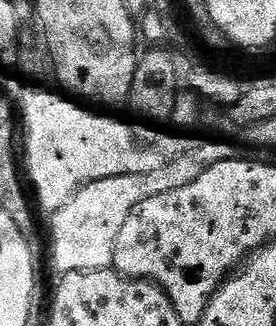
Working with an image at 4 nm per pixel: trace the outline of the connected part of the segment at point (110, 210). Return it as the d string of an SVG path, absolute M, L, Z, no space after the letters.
M209 140L196 152L185 150L170 166L159 168L159 172L111 176L107 180L95 180L78 190L66 206L52 215L53 266L57 269L56 273L63 275L76 270L110 269L115 240L119 240L119 232L127 216L131 216L131 208L135 208L135 204L143 204L143 200L151 200L151 196L163 196L163 192L175 192L175 188L184 188L199 180L207 168L215 168L215 164L234 157L234 154L231 143Z

